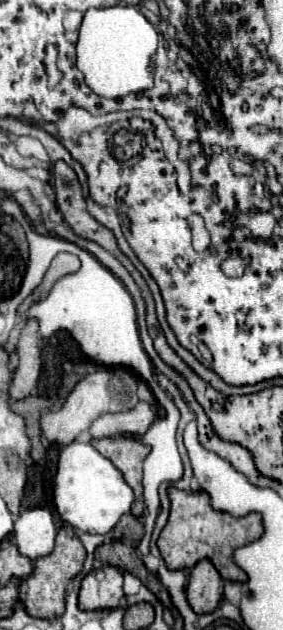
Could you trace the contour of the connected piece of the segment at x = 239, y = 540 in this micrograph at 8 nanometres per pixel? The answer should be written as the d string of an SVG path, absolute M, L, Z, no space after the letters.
M175 487L169 489L171 513L165 529L159 535L157 547L165 559L167 569L183 571L193 569L201 559L207 559L215 565L219 575L227 581L245 581L247 575L233 563L233 551L237 547L249 545L263 535L263 521L259 513L249 513L245 517L233 517L221 511L211 509L207 493L185 493Z

